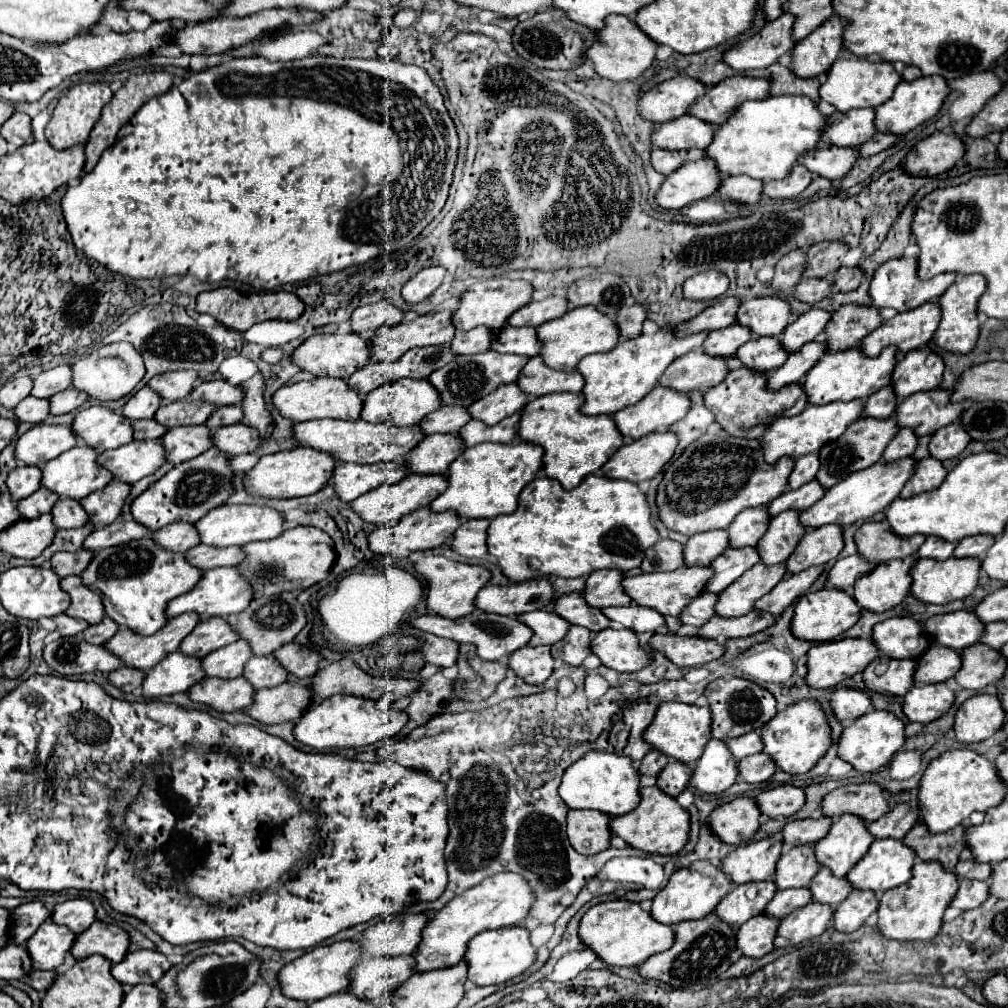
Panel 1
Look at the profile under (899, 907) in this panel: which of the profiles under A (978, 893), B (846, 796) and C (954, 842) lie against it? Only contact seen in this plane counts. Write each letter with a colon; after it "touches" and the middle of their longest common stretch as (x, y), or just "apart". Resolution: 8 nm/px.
A: touches (955, 893)
B: apart
C: touches (938, 862)

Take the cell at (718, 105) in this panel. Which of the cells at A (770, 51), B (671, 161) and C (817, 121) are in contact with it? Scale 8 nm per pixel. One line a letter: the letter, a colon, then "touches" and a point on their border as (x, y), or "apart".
A: touches (742, 73)
B: apart
C: touches (739, 108)

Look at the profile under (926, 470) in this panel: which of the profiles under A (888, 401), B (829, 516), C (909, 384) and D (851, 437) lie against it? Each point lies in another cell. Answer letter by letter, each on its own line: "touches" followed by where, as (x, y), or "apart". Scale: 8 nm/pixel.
A: apart
B: touches (909, 478)
C: apart
D: apart

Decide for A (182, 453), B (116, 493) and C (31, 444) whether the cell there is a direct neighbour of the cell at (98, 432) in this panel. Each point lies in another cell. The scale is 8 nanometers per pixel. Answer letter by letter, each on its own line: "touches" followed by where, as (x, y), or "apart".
A: apart
B: apart
C: touches (75, 433)

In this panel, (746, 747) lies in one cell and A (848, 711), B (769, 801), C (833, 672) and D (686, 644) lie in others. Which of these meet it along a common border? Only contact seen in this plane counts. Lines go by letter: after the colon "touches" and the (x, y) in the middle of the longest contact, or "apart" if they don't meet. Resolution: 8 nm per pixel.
A: apart
B: apart
C: apart
D: apart

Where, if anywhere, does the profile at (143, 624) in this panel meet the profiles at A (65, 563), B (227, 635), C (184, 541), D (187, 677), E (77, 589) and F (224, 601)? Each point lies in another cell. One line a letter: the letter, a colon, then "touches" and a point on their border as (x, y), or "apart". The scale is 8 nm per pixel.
A: touches (88, 564)
B: apart
C: touches (165, 548)
D: apart
E: touches (97, 593)
F: touches (181, 595)

